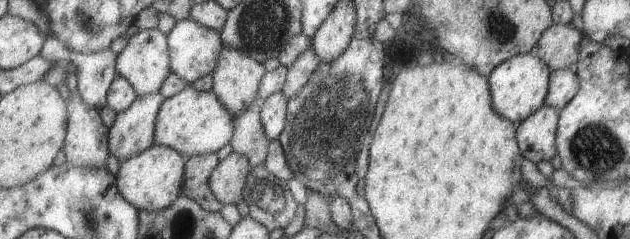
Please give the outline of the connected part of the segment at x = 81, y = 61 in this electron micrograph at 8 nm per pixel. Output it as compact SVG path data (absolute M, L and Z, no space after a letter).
M109 49L93 53L70 51L67 58L61 58L61 61L68 61L75 66L77 94L82 104L95 111L105 107L110 83L118 75L115 69L116 54Z

